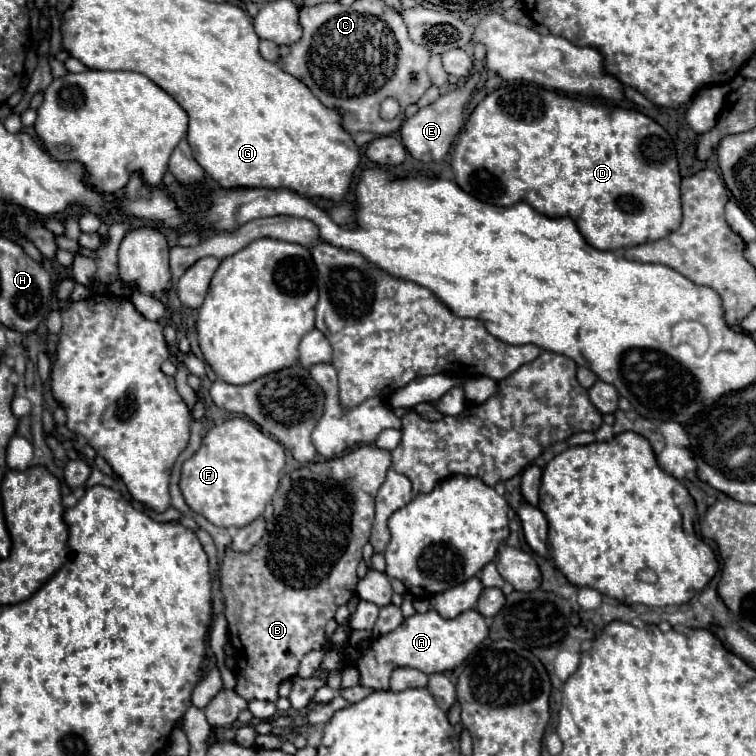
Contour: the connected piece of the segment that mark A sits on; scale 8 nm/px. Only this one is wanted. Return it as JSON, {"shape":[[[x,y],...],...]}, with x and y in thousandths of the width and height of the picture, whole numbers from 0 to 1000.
{"shape":[[[630,806],[608,811],[603,819],[587,819],[577,808],[550,811],[513,840],[500,843],[489,861],[479,864],[479,872],[471,877],[476,888],[476,906],[484,906],[497,914],[511,914],[516,893],[524,882],[548,882],[563,893],[590,890],[614,877],[614,872],[646,843],[646,827]]]}

